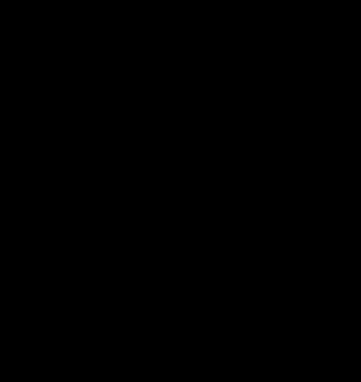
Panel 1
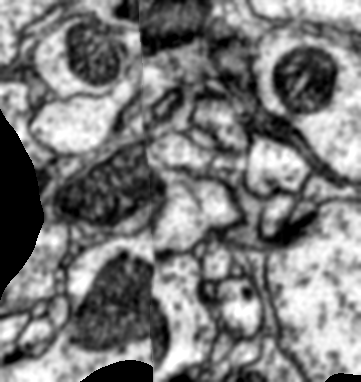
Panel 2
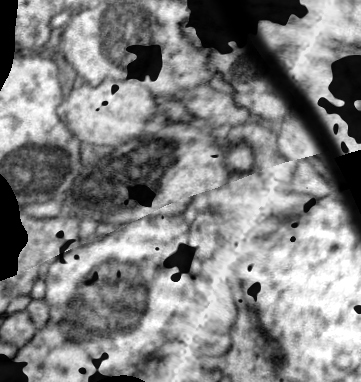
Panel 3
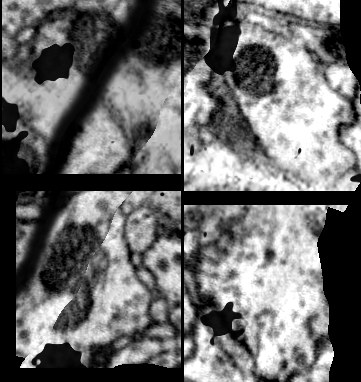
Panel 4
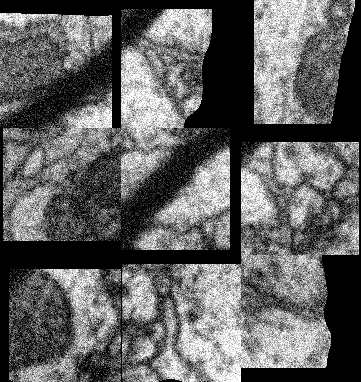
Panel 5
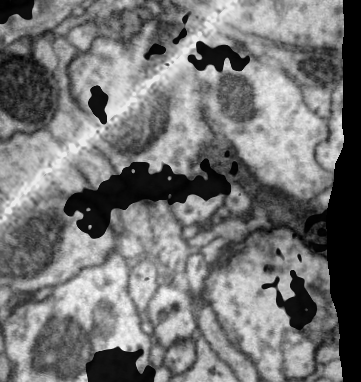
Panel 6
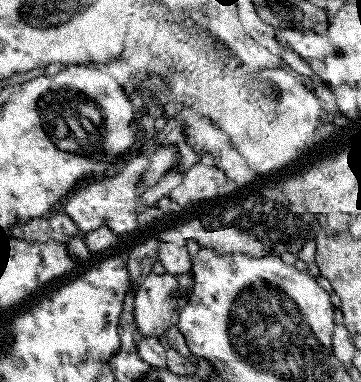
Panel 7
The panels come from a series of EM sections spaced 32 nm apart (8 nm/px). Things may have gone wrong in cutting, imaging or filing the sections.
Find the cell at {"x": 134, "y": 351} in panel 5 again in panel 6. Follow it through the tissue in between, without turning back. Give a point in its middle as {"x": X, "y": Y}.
{"x": 180, "y": 356}

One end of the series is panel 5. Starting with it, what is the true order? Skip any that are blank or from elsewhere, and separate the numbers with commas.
5, 7, 2, 3, 4, 6

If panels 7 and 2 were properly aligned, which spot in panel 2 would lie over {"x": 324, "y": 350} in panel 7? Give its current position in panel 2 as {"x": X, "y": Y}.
{"x": 75, "y": 316}

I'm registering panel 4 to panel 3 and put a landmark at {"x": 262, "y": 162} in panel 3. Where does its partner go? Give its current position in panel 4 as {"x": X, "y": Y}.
{"x": 148, "y": 166}

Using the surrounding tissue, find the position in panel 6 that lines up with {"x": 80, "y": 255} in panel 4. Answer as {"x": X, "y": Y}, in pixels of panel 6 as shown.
{"x": 65, "y": 345}

